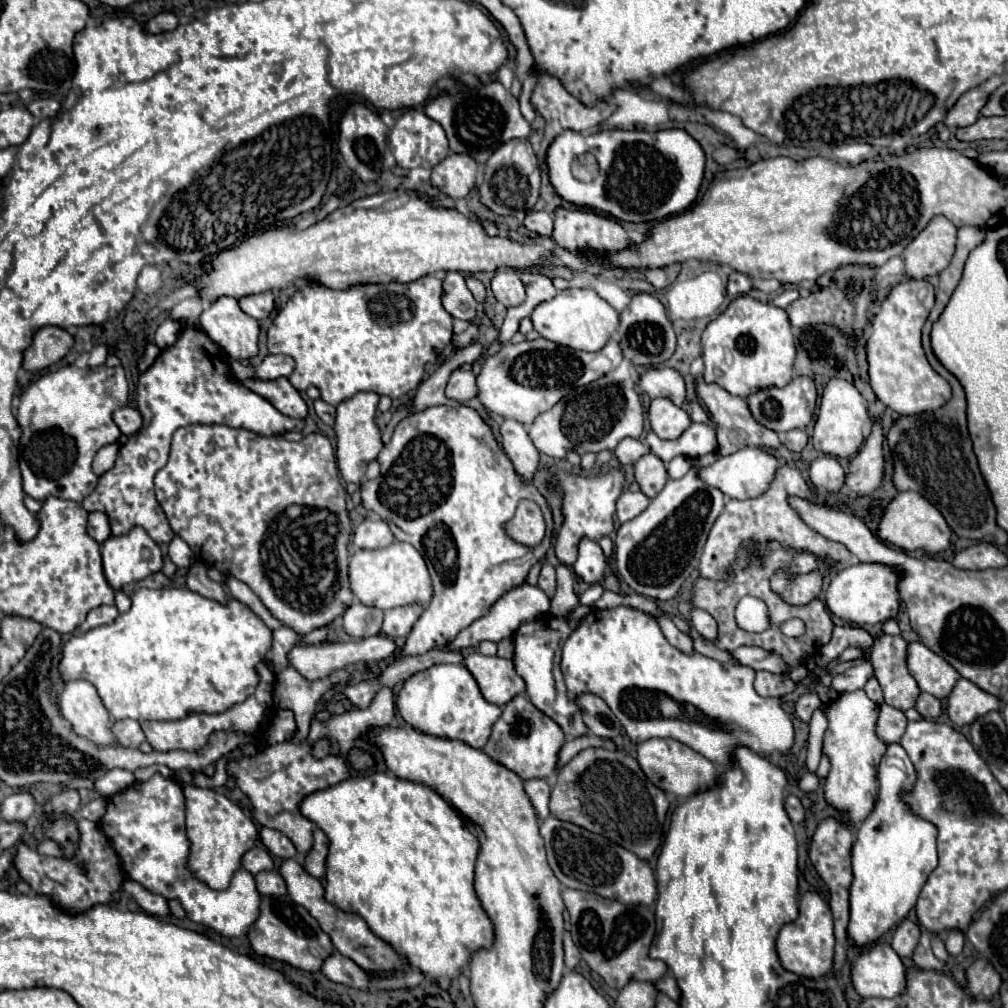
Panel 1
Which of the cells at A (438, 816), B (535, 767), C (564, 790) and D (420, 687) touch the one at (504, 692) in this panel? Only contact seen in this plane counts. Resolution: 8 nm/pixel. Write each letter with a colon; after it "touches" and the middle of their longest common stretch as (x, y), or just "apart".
A: apart
B: touches (512, 697)
C: apart
D: touches (479, 686)

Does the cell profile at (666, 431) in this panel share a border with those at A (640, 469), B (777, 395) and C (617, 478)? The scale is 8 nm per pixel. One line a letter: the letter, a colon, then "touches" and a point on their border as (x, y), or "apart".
A: apart
B: apart
C: apart

